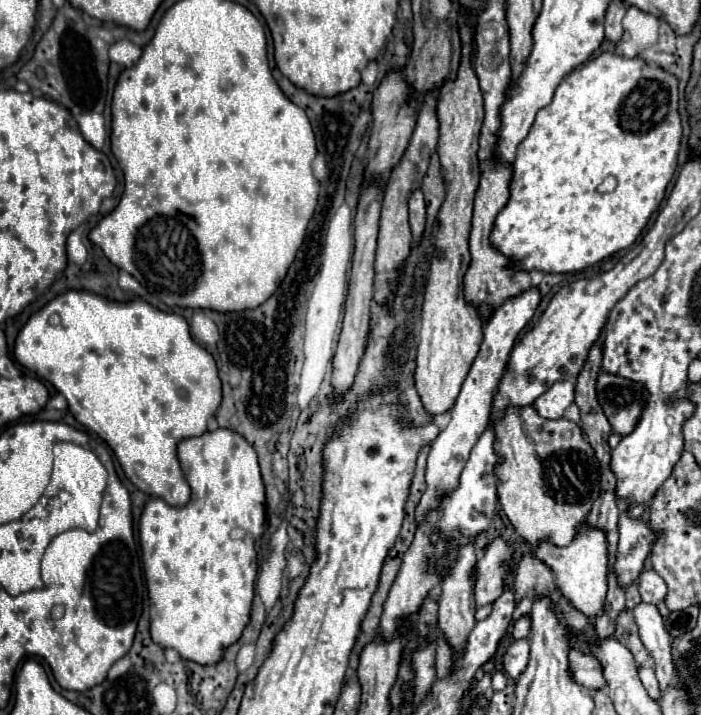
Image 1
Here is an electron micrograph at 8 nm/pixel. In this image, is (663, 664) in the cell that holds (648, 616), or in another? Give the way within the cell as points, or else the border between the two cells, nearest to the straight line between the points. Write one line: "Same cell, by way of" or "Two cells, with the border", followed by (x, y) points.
Same cell, by way of (661, 637), (666, 651)

